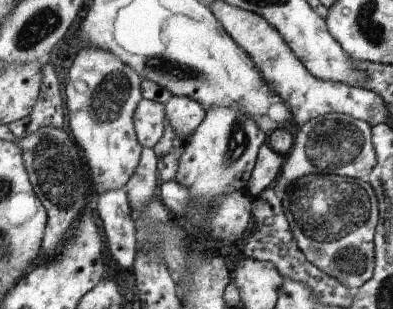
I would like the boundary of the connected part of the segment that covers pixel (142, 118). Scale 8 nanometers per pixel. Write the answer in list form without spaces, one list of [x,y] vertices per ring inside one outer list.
[[[143,99],[134,114],[137,139],[143,148],[154,148],[162,138],[165,126],[165,106],[154,100]]]

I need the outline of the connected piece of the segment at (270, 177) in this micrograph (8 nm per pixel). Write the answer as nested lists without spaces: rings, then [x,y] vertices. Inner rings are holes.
[[[263,145],[257,158],[256,168],[253,170],[246,191],[250,196],[260,196],[266,188],[274,185],[274,177],[278,176],[283,165],[282,157],[274,155],[274,150]]]

